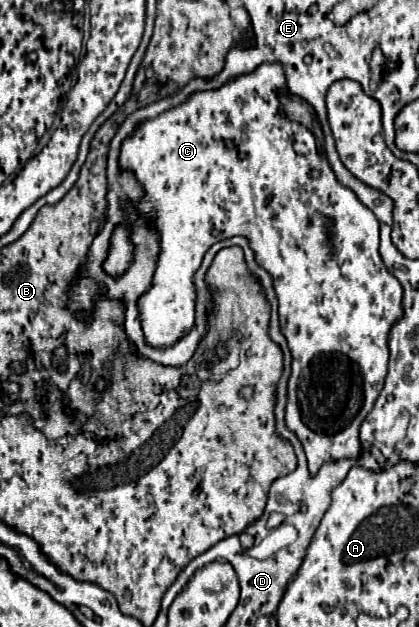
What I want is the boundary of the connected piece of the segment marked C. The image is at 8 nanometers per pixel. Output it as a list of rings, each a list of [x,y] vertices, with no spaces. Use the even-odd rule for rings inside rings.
[[[264,63],[254,73],[242,75],[242,77],[226,83],[218,91],[194,93],[180,107],[174,107],[174,109],[162,113],[160,117],[156,117],[152,121],[144,121],[142,125],[138,125],[134,135],[130,135],[122,145],[120,167],[128,169],[128,171],[134,171],[138,181],[144,185],[144,191],[146,191],[144,199],[138,205],[138,211],[130,211],[130,219],[136,219],[138,215],[144,215],[144,217],[156,215],[158,217],[156,225],[158,225],[158,231],[160,231],[162,253],[160,253],[160,261],[158,261],[158,267],[156,267],[156,273],[154,273],[152,287],[138,301],[144,333],[152,333],[152,337],[156,337],[156,341],[158,341],[160,331],[164,331],[164,337],[180,339],[194,325],[194,297],[196,295],[194,295],[192,277],[194,277],[194,271],[200,267],[202,255],[212,245],[212,241],[222,241],[222,239],[232,237],[232,235],[248,237],[250,247],[256,253],[256,261],[264,269],[268,269],[270,275],[274,277],[274,289],[276,289],[278,303],[280,303],[280,309],[278,309],[280,311],[280,327],[282,327],[282,333],[288,339],[288,345],[290,345],[290,351],[292,351],[292,357],[294,357],[292,375],[290,375],[290,381],[288,381],[286,425],[302,441],[306,457],[308,457],[308,469],[314,475],[320,469],[320,465],[326,463],[326,461],[344,459],[344,457],[360,457],[362,445],[360,445],[360,439],[358,439],[358,427],[364,421],[364,417],[370,413],[370,409],[374,407],[374,401],[380,395],[380,389],[384,387],[384,377],[388,373],[388,333],[390,333],[390,327],[394,325],[394,321],[402,317],[402,285],[396,281],[396,277],[390,275],[390,271],[386,269],[386,265],[380,259],[378,219],[370,211],[366,211],[362,201],[350,189],[346,189],[344,185],[340,185],[336,181],[336,175],[334,175],[332,167],[328,165],[328,159],[326,159],[326,153],[324,153],[324,135],[322,135],[320,125],[314,121],[312,127],[304,127],[302,123],[288,119],[288,115],[282,111],[276,91],[286,91],[284,85],[286,85],[284,69],[276,63]]]

